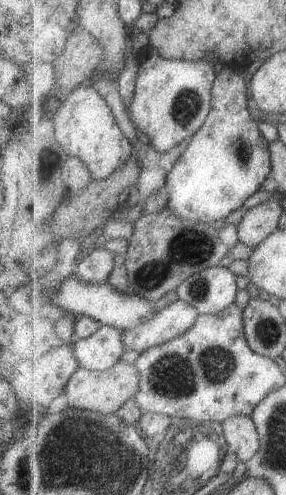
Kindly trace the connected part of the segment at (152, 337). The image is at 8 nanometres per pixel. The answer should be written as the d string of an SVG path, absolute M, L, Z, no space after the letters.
M179 299L158 312L143 326L125 330L127 349L135 349L143 354L151 347L162 345L190 331L201 315L194 304Z

